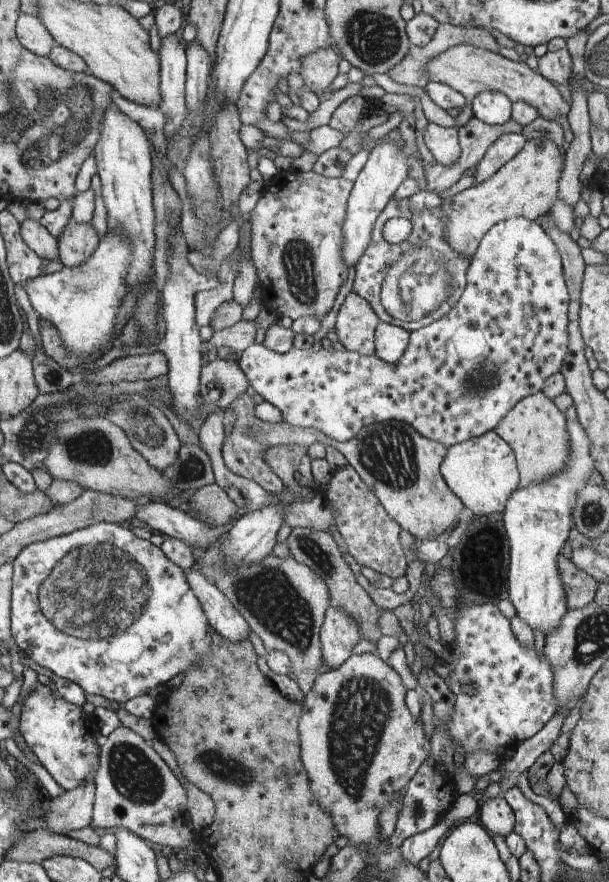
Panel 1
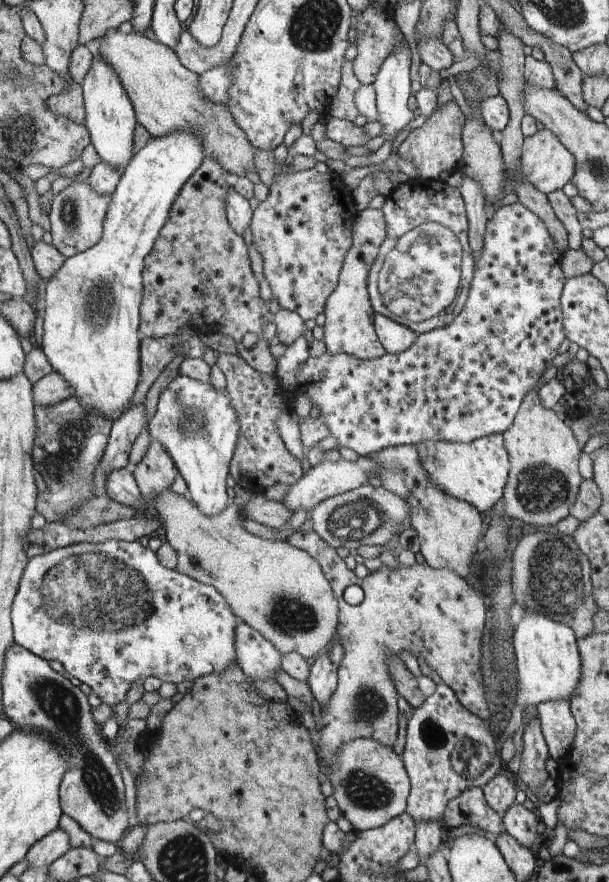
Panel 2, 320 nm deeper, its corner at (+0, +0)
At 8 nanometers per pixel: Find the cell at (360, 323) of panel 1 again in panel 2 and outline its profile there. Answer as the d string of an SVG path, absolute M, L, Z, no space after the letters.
M366 207L360 211L353 228L353 243L347 252L339 284L327 299L326 316L323 326L323 341L326 350L333 355L346 353L359 359L375 359L387 354L387 349L374 332L374 310L372 310L367 278L374 261L378 258L384 239L387 238L387 221L380 209Z

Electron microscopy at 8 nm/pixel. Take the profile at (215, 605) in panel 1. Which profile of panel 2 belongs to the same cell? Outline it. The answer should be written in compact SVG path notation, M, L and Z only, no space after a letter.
M240 621L236 630L237 664L252 680L276 679L283 654L257 630Z

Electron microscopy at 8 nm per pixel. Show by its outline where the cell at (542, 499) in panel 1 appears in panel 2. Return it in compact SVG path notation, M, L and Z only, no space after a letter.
M524 608L526 616L515 626L513 646L516 656L515 670L517 677L515 705L511 709L511 718L499 742L513 736L518 731L528 704L546 701L570 700L579 688L582 679L582 657L579 653L578 637L574 630L565 623L550 616L544 616L531 608Z

